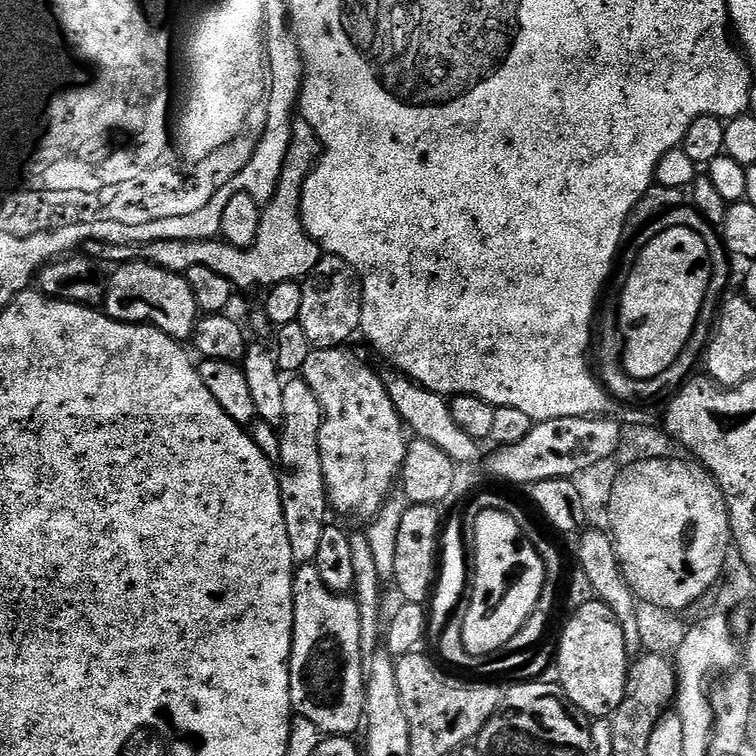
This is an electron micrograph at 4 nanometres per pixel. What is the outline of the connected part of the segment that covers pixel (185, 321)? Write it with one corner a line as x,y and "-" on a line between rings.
137,258
127,264
119,265
116,272
106,284
106,311
116,320
124,320
127,324
151,324
153,328
162,330
175,340
187,341
195,333
198,321
198,309
194,290
188,284
187,279
179,272
171,272
165,268
159,268
154,262
148,264
143,258

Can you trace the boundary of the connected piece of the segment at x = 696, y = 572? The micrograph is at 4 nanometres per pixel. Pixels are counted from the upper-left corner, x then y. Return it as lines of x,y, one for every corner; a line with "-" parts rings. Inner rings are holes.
682,458
666,460
640,460
636,464
624,469
621,476
614,483
613,494
610,495
610,502
606,511
606,520
612,523
610,529
611,539
615,543
616,556
623,571
624,579
629,587
643,603
667,608
669,610
680,610
678,608
688,608
712,583
721,579
723,570
723,559
726,558
726,550
733,543
730,518
728,517
730,505
725,499
724,492
715,478
708,472
707,468
701,467
699,463
691,462
687,464

